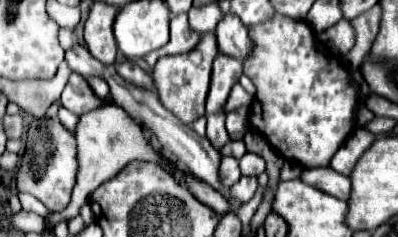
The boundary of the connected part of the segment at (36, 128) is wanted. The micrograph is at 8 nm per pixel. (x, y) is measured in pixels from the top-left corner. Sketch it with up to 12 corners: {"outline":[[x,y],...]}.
{"outline":[[57,119],[29,125],[17,189],[53,211],[71,201],[75,137]]}

